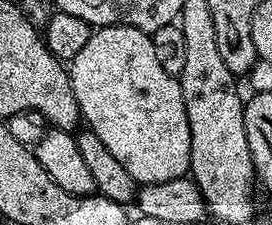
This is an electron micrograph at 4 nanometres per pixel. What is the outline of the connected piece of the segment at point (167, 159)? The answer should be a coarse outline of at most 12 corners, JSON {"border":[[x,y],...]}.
{"border":[[146,31],[67,66],[84,125],[139,184],[186,177],[180,81]]}

